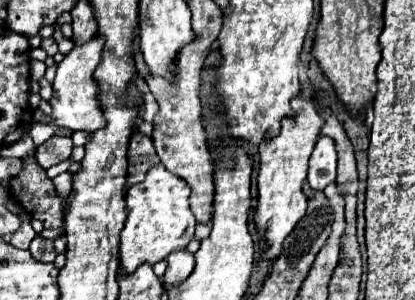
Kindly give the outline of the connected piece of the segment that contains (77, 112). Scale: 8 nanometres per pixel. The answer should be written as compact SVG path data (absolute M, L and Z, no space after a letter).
M96 34L92 40L84 44L74 44L74 48L64 56L64 60L58 64L56 78L54 78L54 96L50 100L52 104L52 122L56 122L62 128L70 128L72 132L76 130L86 130L94 134L96 130L104 128L104 110L102 110L102 96L98 82L94 78L94 70L98 62L102 60L102 50L104 50L104 38Z

